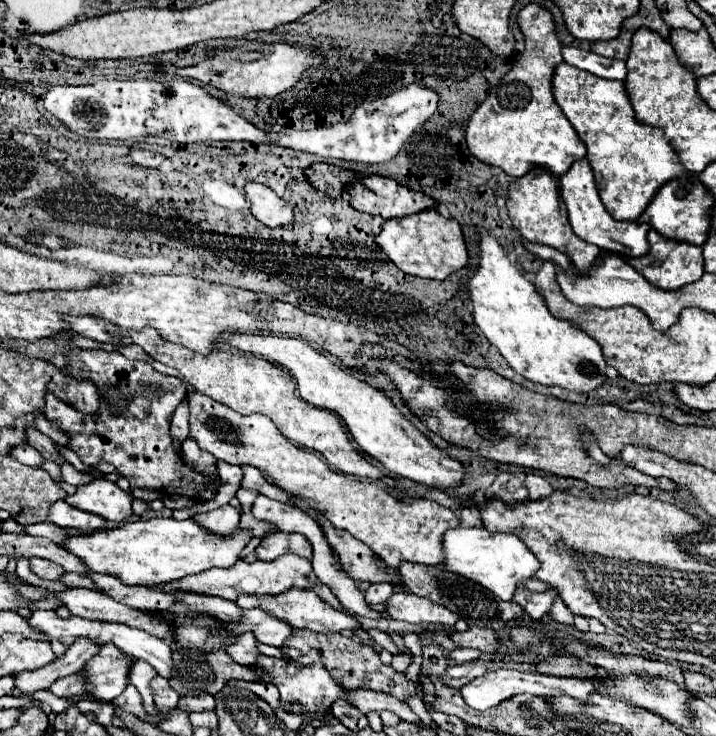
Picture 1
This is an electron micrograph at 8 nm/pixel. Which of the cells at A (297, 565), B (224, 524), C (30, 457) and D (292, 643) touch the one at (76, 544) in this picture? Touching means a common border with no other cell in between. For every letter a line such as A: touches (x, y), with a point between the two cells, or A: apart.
A: touches (202, 572)
B: touches (212, 533)
C: apart
D: apart

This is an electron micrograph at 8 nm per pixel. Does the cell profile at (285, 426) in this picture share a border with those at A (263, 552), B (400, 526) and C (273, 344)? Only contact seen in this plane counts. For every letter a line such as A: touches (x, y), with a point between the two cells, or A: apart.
A: apart
B: touches (289, 438)
C: touches (309, 402)

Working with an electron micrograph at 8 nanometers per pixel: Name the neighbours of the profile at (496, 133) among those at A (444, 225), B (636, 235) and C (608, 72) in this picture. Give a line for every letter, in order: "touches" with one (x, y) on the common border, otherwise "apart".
A: apart
B: touches (571, 166)
C: touches (561, 54)

